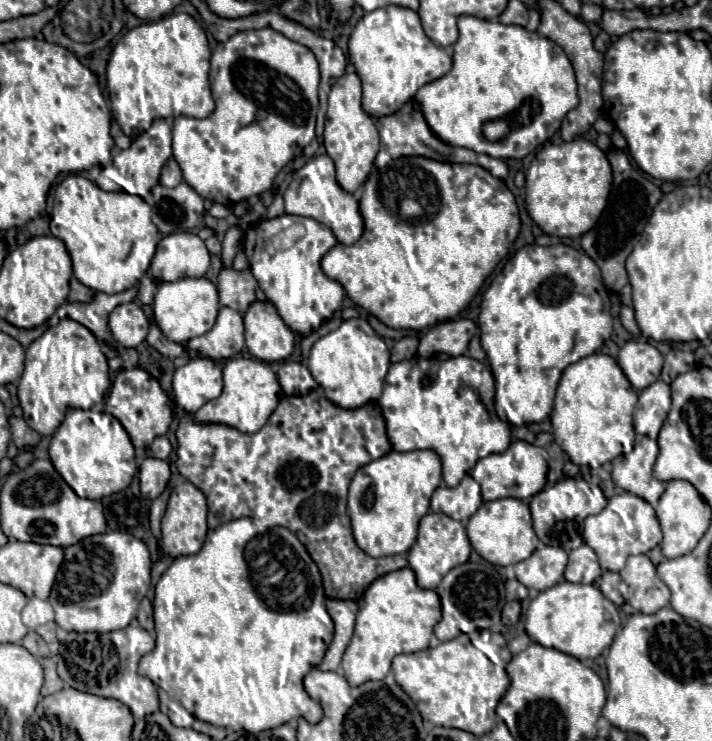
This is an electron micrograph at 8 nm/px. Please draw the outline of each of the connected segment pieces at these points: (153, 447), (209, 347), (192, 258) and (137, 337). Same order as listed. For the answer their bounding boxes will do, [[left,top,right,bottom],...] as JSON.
[[146,436,172,460],[188,308,244,360],[150,232,210,282],[108,302,148,348]]

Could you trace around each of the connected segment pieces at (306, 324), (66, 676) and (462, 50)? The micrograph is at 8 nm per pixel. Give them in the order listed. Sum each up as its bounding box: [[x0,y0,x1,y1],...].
[[244,214,343,334],[58,624,158,720],[416,16,578,158]]

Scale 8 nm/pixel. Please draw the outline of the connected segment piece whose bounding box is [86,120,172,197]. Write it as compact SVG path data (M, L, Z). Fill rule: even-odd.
M154 120L152 126L140 134L128 150L115 154L112 162L106 167L94 167L86 173L88 179L96 183L102 190L108 192L125 191L131 195L145 197L152 186L160 180L160 170L164 162L172 156L172 132L166 120Z

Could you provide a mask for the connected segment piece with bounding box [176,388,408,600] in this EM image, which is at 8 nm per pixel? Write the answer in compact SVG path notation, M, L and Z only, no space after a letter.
M320 388L312 390L306 396L286 396L280 400L278 408L266 422L266 426L256 434L244 434L230 426L220 424L198 424L190 414L180 416L178 426L178 470L190 480L208 502L208 528L216 528L224 522L236 518L264 518L272 526L284 526L292 530L298 540L308 548L308 554L316 562L324 590L328 598L338 600L358 600L372 580L408 566L408 560L400 554L386 558L370 558L362 552L352 536L350 518L346 512L346 494L348 484L358 468L374 460L374 452L368 450L368 442L376 442L376 456L384 456L392 450L392 444L386 436L386 426L382 410L376 402L370 402L356 410L344 410L332 404Z

